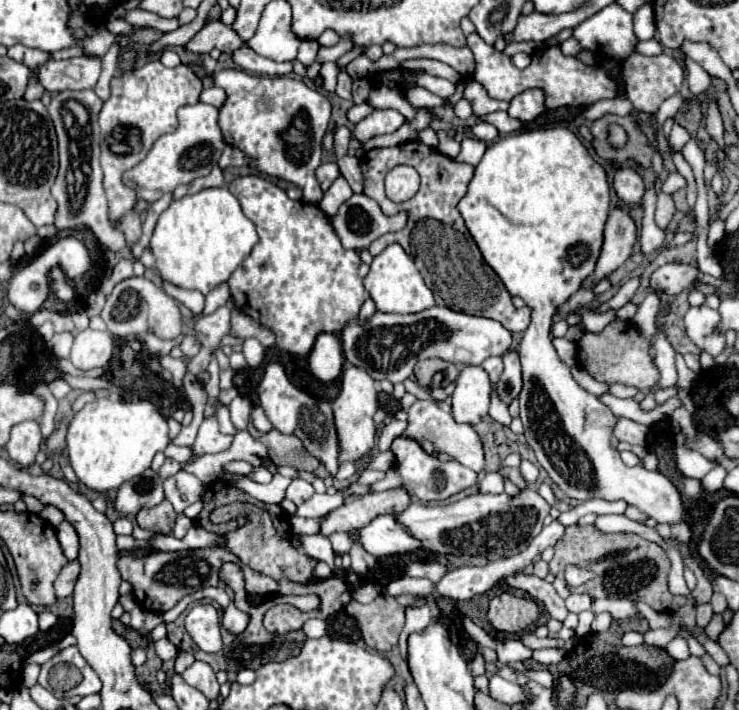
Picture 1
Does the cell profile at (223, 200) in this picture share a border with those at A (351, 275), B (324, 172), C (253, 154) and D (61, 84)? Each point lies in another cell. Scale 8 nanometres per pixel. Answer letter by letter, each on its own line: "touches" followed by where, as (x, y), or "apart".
A: touches (249, 220)
B: apart
C: apart
D: apart

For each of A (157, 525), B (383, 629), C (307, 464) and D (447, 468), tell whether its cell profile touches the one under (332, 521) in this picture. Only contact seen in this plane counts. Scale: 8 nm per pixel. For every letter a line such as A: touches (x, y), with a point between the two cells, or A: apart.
A: apart
B: apart
C: apart
D: touches (407, 491)

